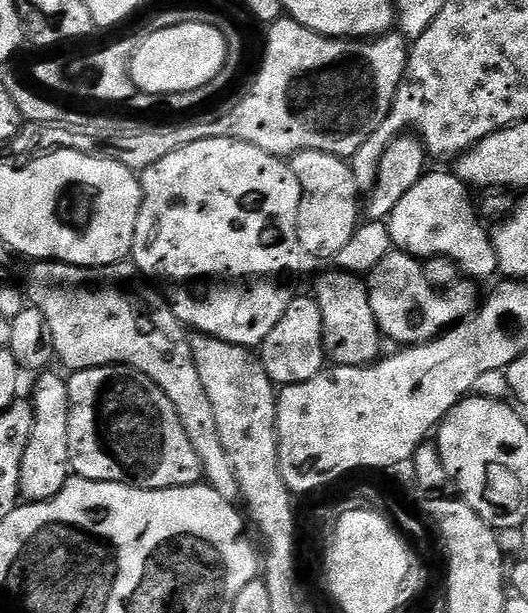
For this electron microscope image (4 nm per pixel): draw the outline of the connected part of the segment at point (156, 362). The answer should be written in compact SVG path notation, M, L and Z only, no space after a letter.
M36 261L29 267L31 269L26 273L24 289L28 294L29 304L38 309L44 319L48 319L57 364L62 364L63 370L75 373L88 367L126 365L148 375L148 379L155 381L160 391L164 391L164 395L172 399L172 407L176 407L176 415L180 415L180 423L184 423L184 435L188 435L192 447L196 447L196 455L200 455L203 478L217 493L224 495L224 499L237 502L240 494L236 471L232 471L232 459L228 459L228 451L224 451L224 443L220 443L220 431L216 431L212 403L204 392L204 383L200 383L200 375L192 359L190 338L165 296L153 284L143 280L132 263L89 269L79 265L65 265L62 261Z

